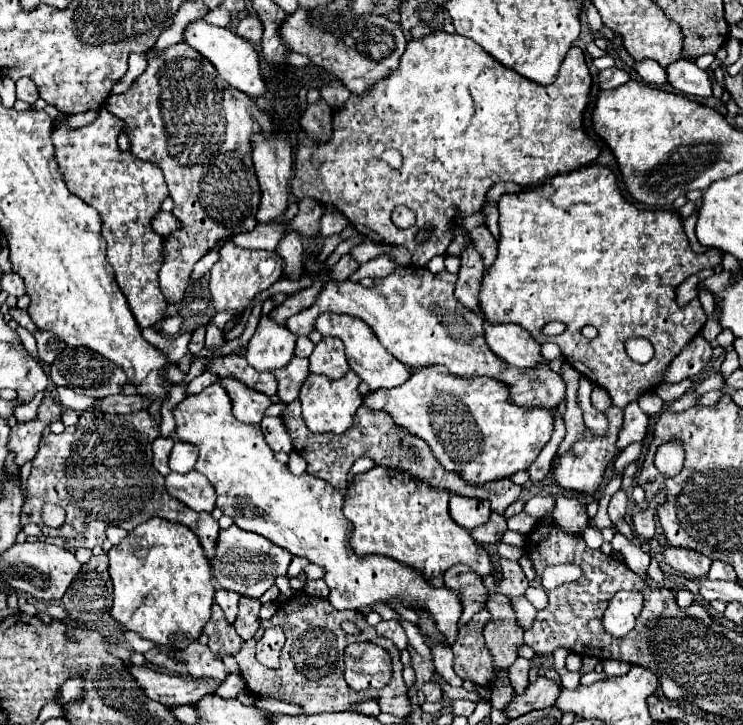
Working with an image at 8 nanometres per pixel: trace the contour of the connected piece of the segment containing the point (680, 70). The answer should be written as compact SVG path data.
M676 61L666 69L670 85L686 95L696 97L710 97L712 95L712 81L708 71L700 69L694 61Z

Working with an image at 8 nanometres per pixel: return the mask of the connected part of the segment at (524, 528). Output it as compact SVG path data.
M522 511L520 515L508 517L508 529L510 531L518 531L522 535L529 534L536 527L537 520Z

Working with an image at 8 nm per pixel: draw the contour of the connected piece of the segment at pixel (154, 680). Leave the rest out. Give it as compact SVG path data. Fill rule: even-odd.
M124 661L124 665L128 667L130 675L138 681L138 687L146 693L146 697L170 707L192 705L204 695L216 693L216 689L220 687L218 681L206 677L200 677L198 681L188 681L178 675L158 673L148 667L130 665L130 661Z

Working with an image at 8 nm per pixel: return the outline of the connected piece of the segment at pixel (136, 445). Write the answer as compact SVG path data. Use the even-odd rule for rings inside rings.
M86 409L78 413L78 423L74 427L66 427L60 435L44 435L40 441L38 457L32 461L32 473L26 481L26 503L22 507L22 525L36 523L42 529L42 535L46 537L66 537L72 549L102 545L106 539L106 527L116 525L126 531L132 531L140 523L160 517L166 521L182 523L190 531L196 533L200 545L212 557L216 553L216 539L218 539L218 521L210 513L196 513L188 509L178 499L170 497L164 487L164 477L154 469L152 465L152 441L160 437L158 423L152 419L148 411L128 413L128 415L106 415L102 411ZM44 503L56 503L66 509L66 523L64 529L48 529L42 523L42 505Z

